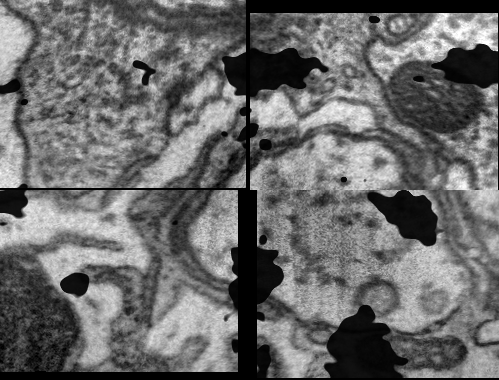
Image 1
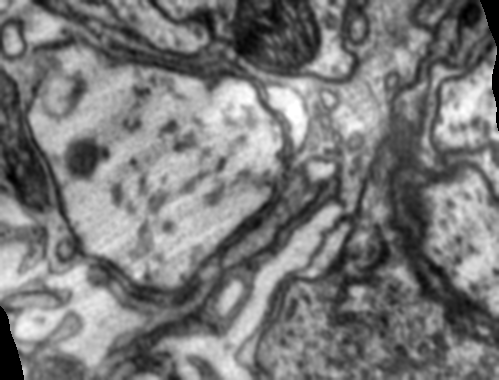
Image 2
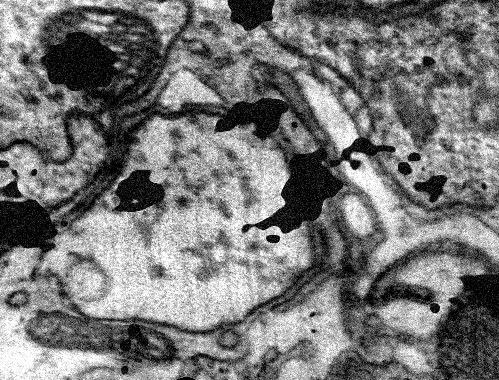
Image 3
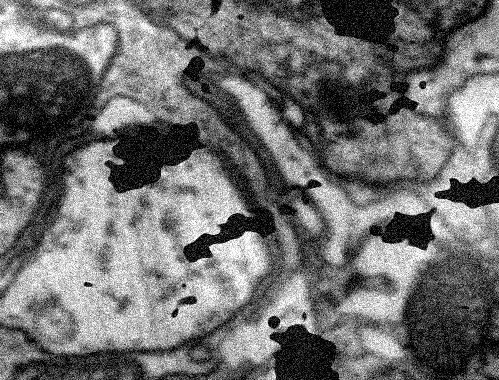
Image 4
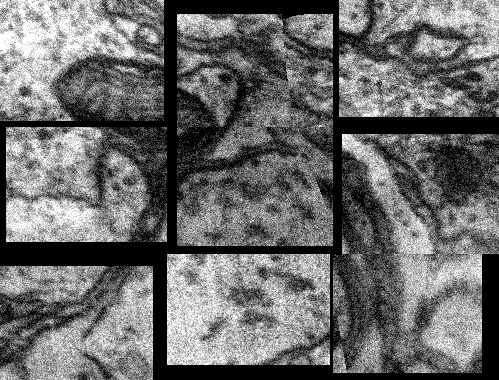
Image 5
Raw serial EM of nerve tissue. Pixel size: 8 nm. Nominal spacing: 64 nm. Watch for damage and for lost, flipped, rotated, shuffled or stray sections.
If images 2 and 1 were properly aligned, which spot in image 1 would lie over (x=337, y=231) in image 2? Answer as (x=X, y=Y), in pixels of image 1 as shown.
(x=210, y=76)

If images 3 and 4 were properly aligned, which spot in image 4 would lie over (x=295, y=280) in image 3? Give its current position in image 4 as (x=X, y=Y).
(x=262, y=288)

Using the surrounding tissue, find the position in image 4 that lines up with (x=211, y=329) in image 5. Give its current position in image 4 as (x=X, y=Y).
(x=122, y=305)

